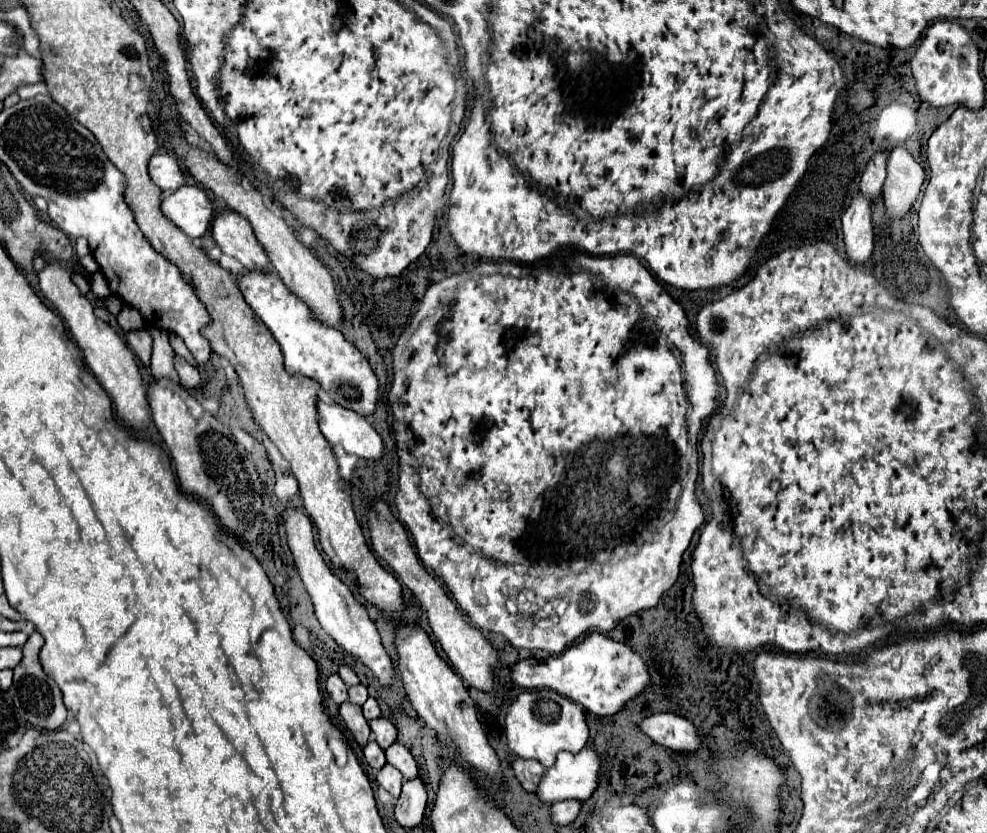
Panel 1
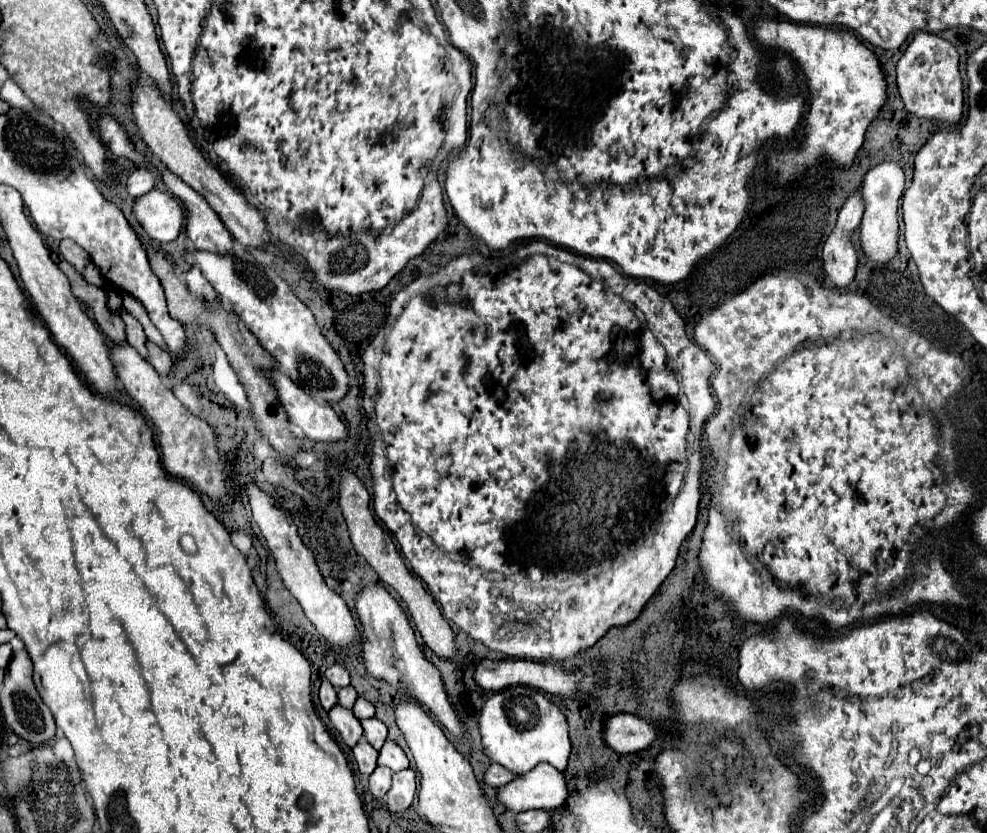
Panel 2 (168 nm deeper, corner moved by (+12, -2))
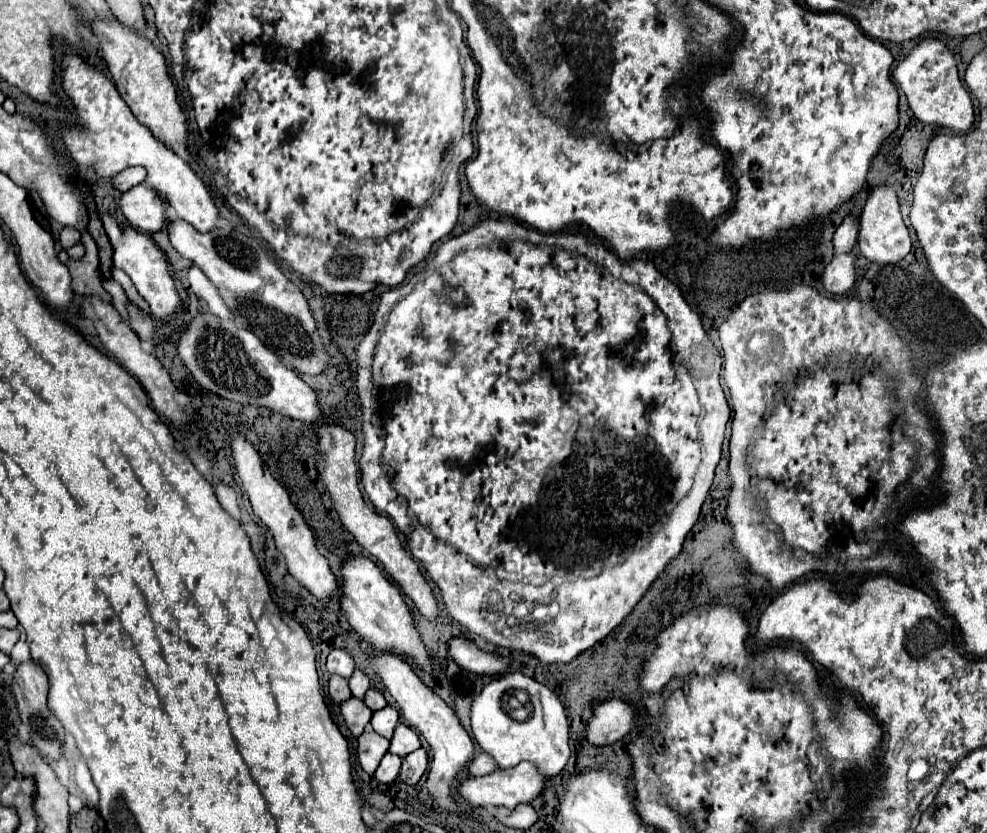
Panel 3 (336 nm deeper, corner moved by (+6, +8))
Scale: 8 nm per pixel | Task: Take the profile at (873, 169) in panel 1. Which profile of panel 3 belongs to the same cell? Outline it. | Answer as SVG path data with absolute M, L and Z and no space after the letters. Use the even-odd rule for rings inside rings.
M852 216L844 218L844 222L838 226L838 230L834 232L834 252L836 254L844 254L850 252L852 246L856 244L856 236L858 236L858 226L854 222Z

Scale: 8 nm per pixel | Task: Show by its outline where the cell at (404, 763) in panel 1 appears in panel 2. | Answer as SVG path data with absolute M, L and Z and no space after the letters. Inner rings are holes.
M388 740L380 750L378 766L388 766L392 772L400 772L400 770L408 768L408 758L406 758L406 754L402 752L402 748L398 744Z

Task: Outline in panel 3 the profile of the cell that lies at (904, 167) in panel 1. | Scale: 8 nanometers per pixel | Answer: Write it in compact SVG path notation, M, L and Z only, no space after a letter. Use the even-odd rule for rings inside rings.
M888 184L874 188L870 192L870 196L868 196L868 202L866 202L866 206L862 210L862 216L860 216L858 248L860 248L860 254L866 260L870 260L870 262L874 262L878 266L900 262L912 248L908 228L906 228L904 218L900 214L900 204L898 204L896 192Z

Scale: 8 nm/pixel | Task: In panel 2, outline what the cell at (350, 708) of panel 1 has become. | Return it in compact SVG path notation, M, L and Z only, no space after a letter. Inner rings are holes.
M336 704L336 706L328 712L328 716L330 716L332 726L334 726L334 728L338 730L338 734L342 736L342 740L352 748L352 746L360 740L360 736L362 736L362 726L360 726L358 718L356 718L350 710L342 708L340 704Z

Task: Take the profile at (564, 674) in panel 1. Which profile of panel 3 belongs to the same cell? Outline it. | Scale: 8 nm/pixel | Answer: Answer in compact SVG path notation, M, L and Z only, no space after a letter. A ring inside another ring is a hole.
M460 636L448 640L448 654L460 668L474 674L498 674L510 664L510 660L482 652L474 642Z

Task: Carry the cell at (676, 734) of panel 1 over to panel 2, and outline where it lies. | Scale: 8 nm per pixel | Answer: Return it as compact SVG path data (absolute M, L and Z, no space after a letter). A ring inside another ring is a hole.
M616 714L606 722L604 740L606 744L620 752L640 752L652 746L652 742L658 738L658 728L634 714Z

